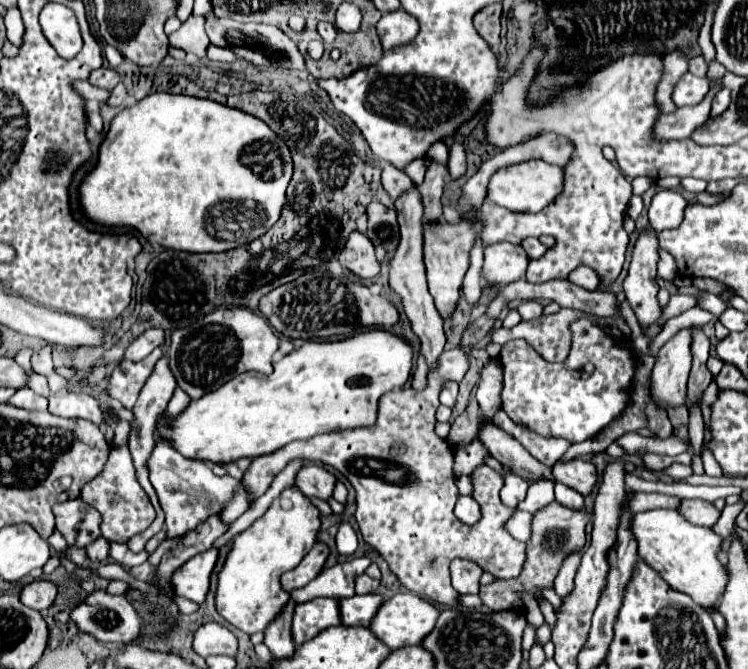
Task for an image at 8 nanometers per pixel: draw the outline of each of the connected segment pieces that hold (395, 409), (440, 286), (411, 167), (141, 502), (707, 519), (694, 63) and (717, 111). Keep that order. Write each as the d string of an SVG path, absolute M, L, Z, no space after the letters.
M448 350L442 352L438 358L436 368L428 370L428 386L422 390L416 390L412 386L392 390L380 398L378 406L378 418L372 426L360 426L356 430L338 430L332 434L320 434L316 438L310 438L306 442L292 442L272 454L266 454L264 458L252 460L252 466L246 470L242 482L248 486L256 498L262 496L268 486L272 484L274 476L294 458L302 460L318 460L324 464L334 466L340 470L350 484L356 490L356 522L360 526L360 532L364 540L382 554L382 558L388 562L390 570L398 576L402 586L408 590L426 596L430 602L438 602L444 606L458 608L460 594L454 592L450 586L450 572L448 566L454 558L466 558L476 562L484 572L490 572L496 578L516 578L522 572L522 564L526 560L524 542L514 540L506 530L504 522L514 512L510 508L508 514L502 514L502 522L490 522L490 524L474 524L466 526L454 516L454 504L458 502L458 488L452 480L452 456L454 448L446 438L440 438L434 432L434 414L438 408L438 394L444 384L444 380L460 380L464 378L468 370L468 358L460 350Z
M476 218L474 224L466 220L462 220L460 224L448 224L448 222L424 224L424 264L426 264L426 274L428 274L428 288L442 320L452 318L458 306L462 278L470 266L470 258L468 258L470 248L480 232L482 232L480 218Z
M414 160L414 162L410 162L410 164L406 166L406 170L404 170L404 172L412 178L412 182L414 182L416 186L420 186L420 182L424 180L424 174L426 174L424 160Z
M118 446L118 448L110 450L108 462L106 462L104 470L100 472L100 478L94 478L92 482L88 482L84 486L84 490L80 492L80 498L100 512L100 516L102 516L100 526L104 530L102 534L106 540L126 542L126 538L146 530L152 522L152 504L136 480L128 446Z
M682 500L680 514L696 526L714 526L722 512L706 500Z
M702 56L690 58L690 74L706 78L706 72L708 72L708 64L706 64L706 60Z
M722 88L722 90L716 94L716 98L714 98L714 104L712 104L712 112L710 112L710 114L712 114L712 116L724 114L724 110L728 110L730 102L732 102L730 90L728 90L728 88Z

